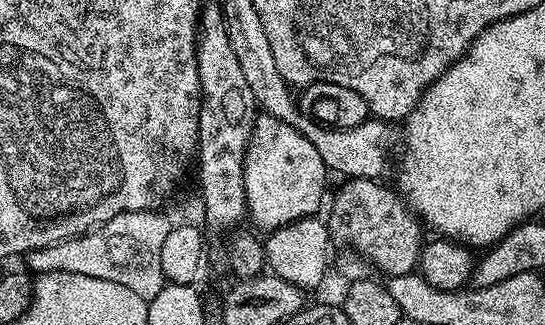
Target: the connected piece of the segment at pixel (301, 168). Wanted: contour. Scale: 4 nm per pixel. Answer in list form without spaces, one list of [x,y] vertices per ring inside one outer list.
[[[259,112],[254,118],[252,133],[248,139],[248,147],[244,155],[244,195],[246,196],[246,212],[249,220],[254,220],[265,231],[273,231],[284,227],[301,217],[313,217],[322,205],[322,196],[326,193],[326,177],[328,170],[316,152],[316,147],[280,119]]]

